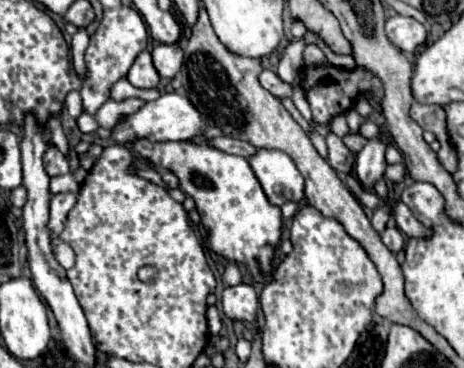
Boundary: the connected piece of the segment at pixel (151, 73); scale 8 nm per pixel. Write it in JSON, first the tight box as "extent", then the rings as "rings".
{"extent":[126,50,160,88],"rings":[[[148,50],[140,52],[136,62],[132,64],[128,76],[126,76],[134,86],[138,88],[156,88],[160,84],[160,74],[152,64],[152,56]]]}

